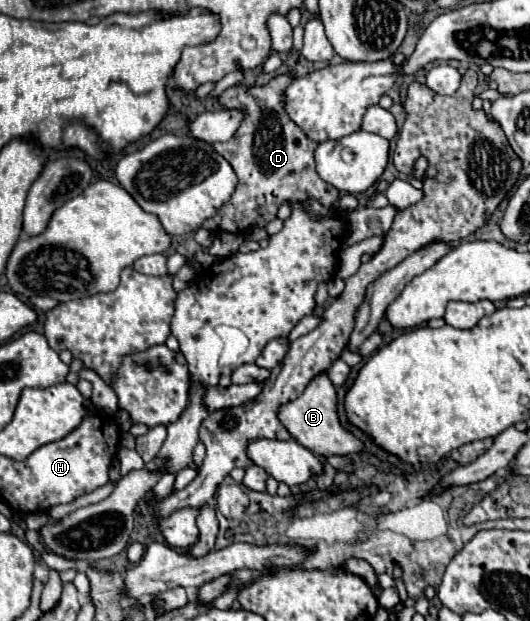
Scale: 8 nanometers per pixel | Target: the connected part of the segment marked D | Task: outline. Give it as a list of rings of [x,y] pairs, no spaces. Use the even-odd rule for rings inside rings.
[[[277,76],[265,86],[233,86],[221,94],[221,104],[241,104],[247,112],[245,122],[239,126],[233,140],[217,142],[215,150],[233,166],[239,176],[239,186],[233,198],[217,210],[215,216],[203,222],[207,230],[245,232],[249,226],[265,228],[277,216],[277,208],[289,200],[317,200],[321,206],[331,208],[339,200],[339,190],[319,178],[315,170],[313,152],[319,146],[309,140],[301,128],[283,110],[283,88],[291,82],[291,76]]]

